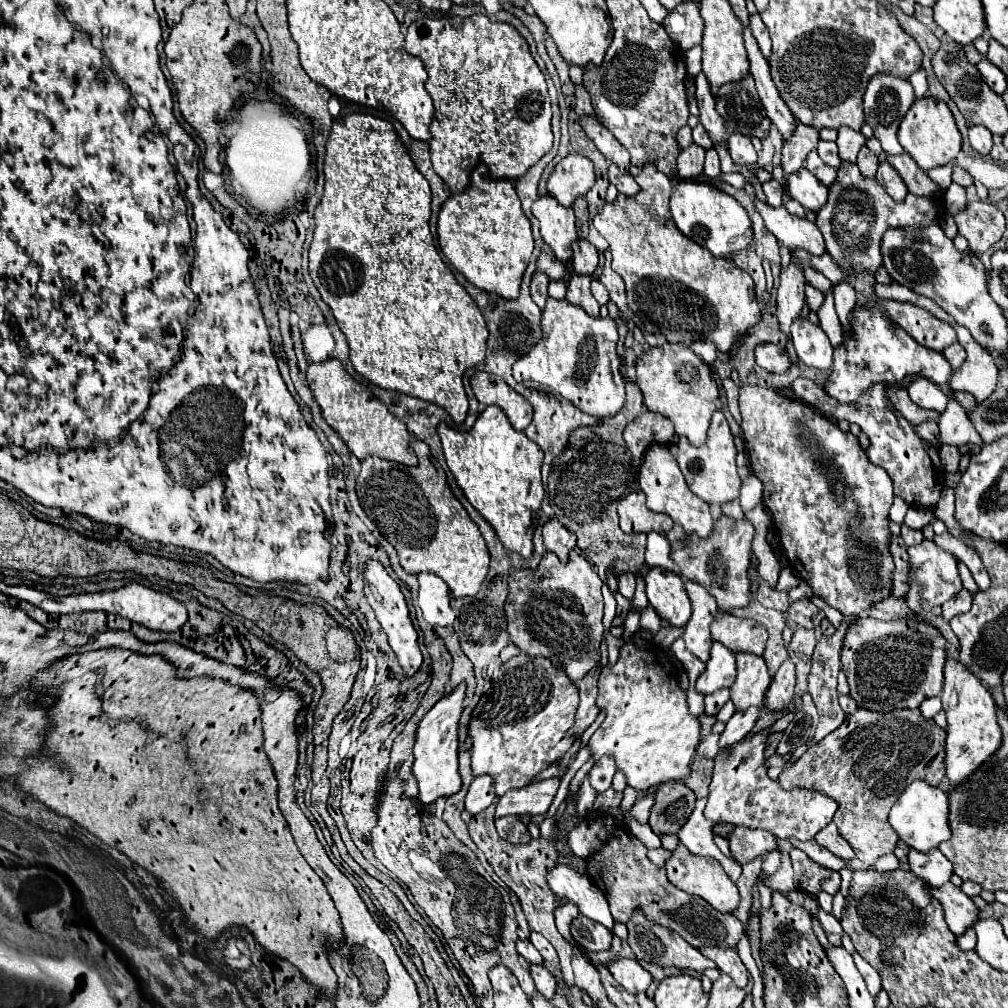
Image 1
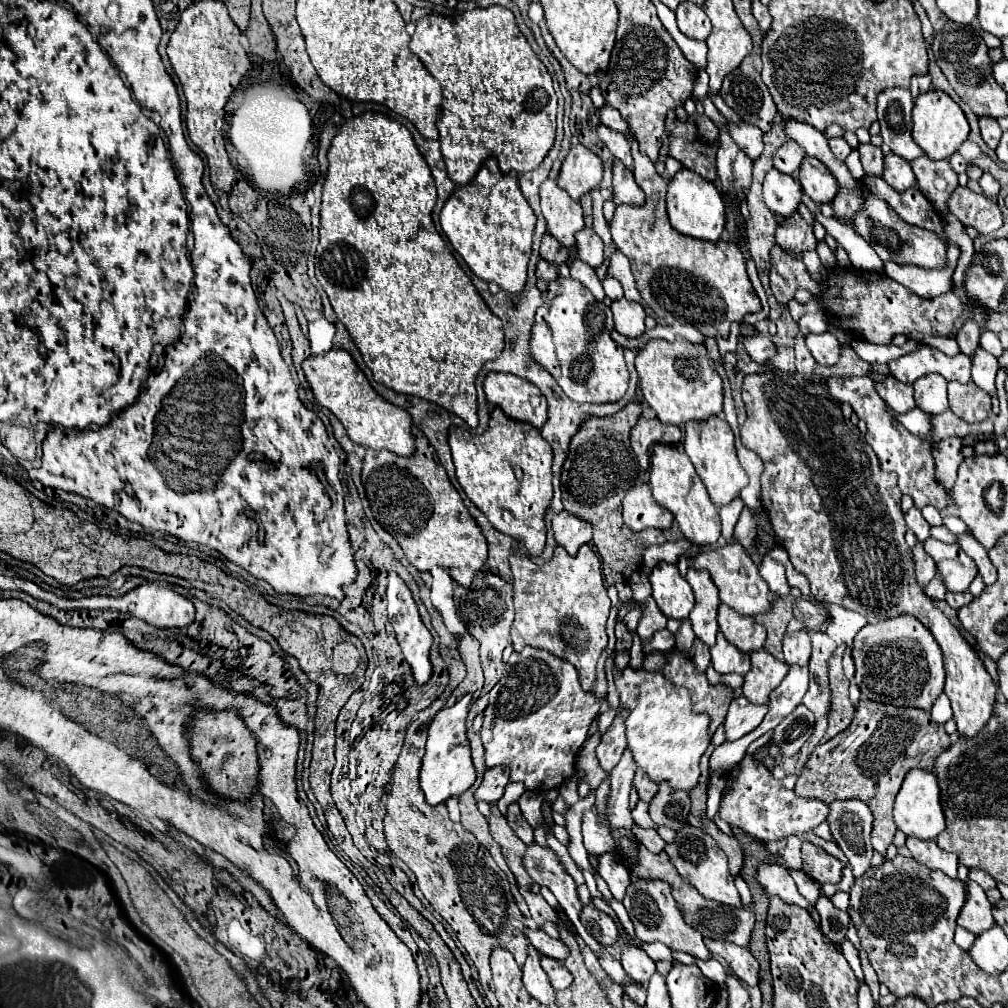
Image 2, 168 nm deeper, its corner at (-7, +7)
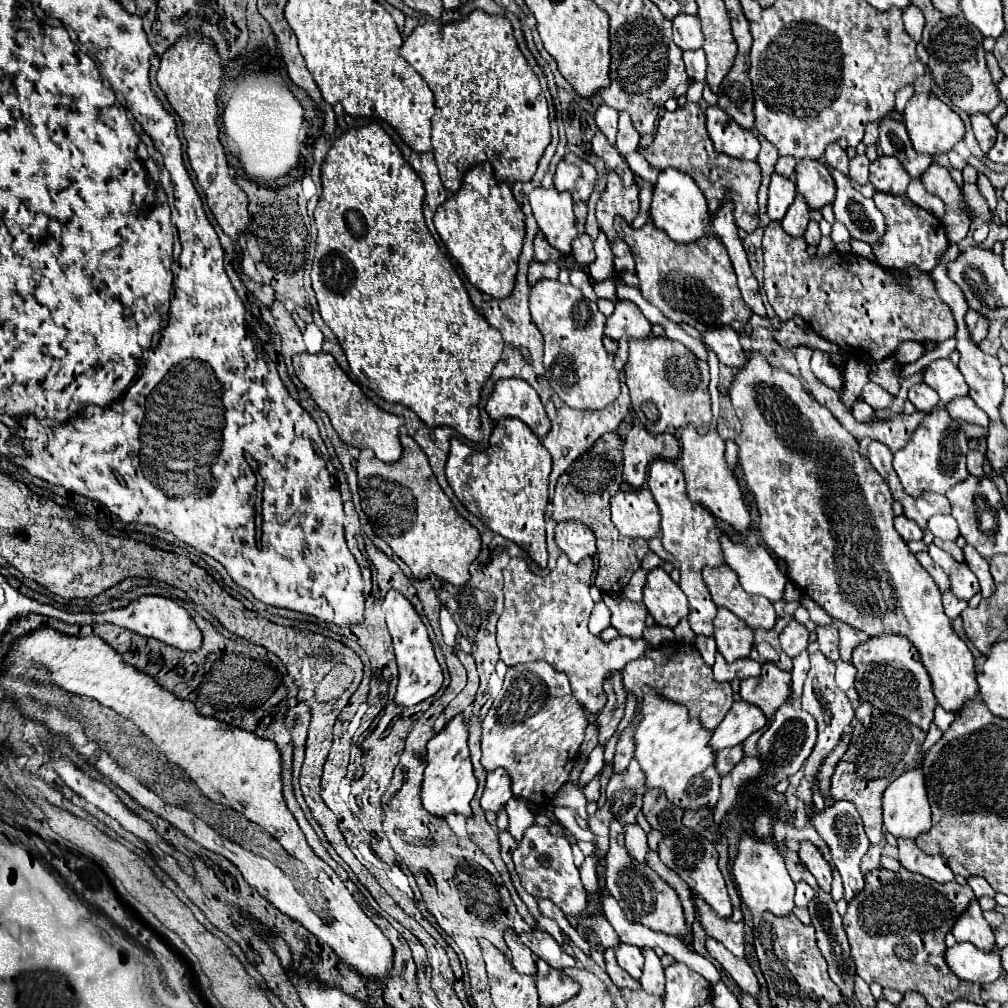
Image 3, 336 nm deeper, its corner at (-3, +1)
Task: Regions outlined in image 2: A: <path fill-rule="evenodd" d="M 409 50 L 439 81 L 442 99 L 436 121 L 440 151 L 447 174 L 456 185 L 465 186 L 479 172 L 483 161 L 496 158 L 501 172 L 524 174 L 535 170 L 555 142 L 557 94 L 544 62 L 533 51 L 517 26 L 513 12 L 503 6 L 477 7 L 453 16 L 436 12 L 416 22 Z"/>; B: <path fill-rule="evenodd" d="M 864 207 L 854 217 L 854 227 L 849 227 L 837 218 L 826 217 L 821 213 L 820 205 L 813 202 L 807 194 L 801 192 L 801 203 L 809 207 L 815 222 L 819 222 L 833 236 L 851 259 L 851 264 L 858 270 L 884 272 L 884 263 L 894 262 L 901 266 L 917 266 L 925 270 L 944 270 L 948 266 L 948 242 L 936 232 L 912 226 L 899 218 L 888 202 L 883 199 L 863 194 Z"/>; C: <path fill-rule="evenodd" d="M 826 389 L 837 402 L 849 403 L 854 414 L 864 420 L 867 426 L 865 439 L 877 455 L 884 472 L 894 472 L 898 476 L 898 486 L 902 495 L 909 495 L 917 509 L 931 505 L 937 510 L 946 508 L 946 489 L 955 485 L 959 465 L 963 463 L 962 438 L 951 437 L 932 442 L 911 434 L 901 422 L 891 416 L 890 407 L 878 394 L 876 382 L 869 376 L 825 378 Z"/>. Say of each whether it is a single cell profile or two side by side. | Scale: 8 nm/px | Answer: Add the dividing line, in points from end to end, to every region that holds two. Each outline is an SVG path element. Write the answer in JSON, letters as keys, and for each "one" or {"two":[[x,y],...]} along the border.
{"A":"one","B":{"two":[[852,228],[870,245],[884,262]]},"C":{"two":[[934,442],[932,449],[935,477],[945,489]]}}

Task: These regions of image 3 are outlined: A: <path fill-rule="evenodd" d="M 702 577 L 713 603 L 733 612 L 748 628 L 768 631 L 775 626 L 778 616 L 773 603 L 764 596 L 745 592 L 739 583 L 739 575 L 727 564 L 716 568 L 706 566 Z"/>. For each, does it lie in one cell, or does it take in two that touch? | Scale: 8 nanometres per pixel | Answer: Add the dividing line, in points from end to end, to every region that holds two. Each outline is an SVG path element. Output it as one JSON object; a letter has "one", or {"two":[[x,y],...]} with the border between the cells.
{"A":"one"}

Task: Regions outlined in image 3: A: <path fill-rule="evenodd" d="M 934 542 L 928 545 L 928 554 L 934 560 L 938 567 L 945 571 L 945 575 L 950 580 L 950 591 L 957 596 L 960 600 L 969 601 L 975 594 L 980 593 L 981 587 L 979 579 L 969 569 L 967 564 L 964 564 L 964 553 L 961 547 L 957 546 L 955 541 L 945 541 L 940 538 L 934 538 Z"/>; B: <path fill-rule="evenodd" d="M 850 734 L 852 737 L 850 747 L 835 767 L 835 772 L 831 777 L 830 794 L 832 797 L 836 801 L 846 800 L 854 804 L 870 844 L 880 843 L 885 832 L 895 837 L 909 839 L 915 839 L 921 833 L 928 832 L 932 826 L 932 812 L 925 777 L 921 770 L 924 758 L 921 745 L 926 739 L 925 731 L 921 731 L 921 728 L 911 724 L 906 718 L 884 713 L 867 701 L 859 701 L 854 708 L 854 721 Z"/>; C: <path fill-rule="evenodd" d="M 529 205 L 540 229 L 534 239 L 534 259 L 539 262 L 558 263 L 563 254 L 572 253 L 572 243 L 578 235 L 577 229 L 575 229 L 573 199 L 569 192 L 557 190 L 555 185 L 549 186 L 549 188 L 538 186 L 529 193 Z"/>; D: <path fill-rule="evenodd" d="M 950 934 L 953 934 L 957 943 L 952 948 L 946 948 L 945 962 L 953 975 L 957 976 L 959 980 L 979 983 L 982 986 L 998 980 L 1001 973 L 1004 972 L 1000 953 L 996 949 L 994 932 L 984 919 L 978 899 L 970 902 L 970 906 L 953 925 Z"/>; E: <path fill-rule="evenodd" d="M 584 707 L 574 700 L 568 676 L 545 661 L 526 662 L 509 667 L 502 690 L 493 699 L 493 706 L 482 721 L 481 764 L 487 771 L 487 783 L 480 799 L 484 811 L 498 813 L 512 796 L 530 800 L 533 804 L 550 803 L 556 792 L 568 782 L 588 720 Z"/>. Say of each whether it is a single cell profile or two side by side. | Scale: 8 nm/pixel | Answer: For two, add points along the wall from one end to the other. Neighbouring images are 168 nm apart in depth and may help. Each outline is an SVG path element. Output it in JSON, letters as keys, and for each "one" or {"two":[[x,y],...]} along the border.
{"A":{"two":[[932,544],[934,543],[957,561],[963,563]]},"B":{"two":[[920,767],[904,771],[881,793],[881,822],[884,832]]},"C":{"two":[[540,231],[549,242],[562,254]]},"D":{"two":[[957,943],[969,941],[983,951],[996,950]]},"E":{"two":[[487,772],[492,769],[502,768],[511,780],[512,795]]}}

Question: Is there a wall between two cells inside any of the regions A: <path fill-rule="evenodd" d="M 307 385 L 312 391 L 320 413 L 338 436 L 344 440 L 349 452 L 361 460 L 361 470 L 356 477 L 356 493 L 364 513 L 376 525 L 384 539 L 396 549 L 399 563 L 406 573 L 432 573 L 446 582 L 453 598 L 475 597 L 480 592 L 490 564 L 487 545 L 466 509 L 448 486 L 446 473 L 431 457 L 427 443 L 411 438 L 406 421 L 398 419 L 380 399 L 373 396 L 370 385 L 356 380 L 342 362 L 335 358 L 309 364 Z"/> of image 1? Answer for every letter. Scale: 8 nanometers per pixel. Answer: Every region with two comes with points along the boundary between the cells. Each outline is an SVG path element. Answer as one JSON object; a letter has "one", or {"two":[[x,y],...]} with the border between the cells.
{"A":{"two":[[411,438],[409,445],[418,459],[415,465],[408,466],[374,454],[361,460]]}}

